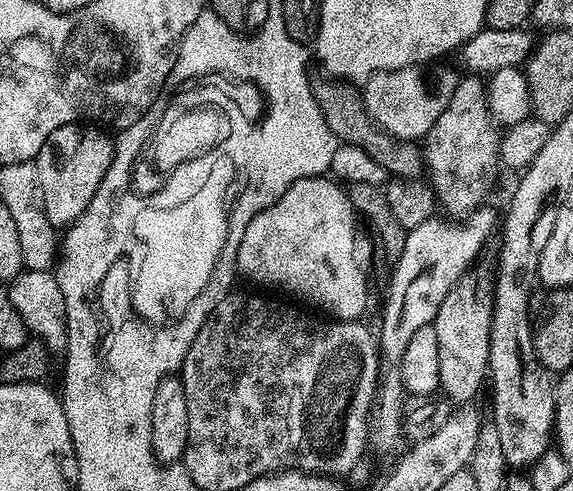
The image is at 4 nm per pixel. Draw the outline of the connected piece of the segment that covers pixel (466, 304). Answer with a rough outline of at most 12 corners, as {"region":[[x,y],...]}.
{"region":[[471,266],[440,301],[441,394],[470,405],[488,379],[495,272]]}

